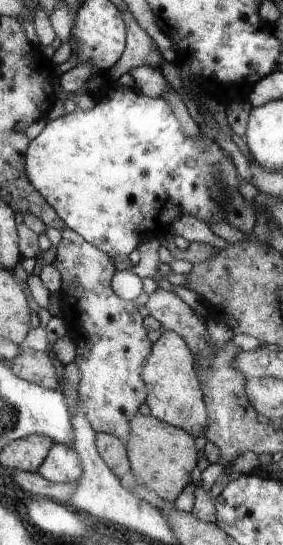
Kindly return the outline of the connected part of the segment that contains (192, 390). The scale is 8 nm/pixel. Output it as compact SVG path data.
M163 330L163 334L153 344L149 360L142 366L142 378L148 388L146 403L151 415L196 437L204 434L207 426L207 408L199 390L194 358L181 336L173 331Z

